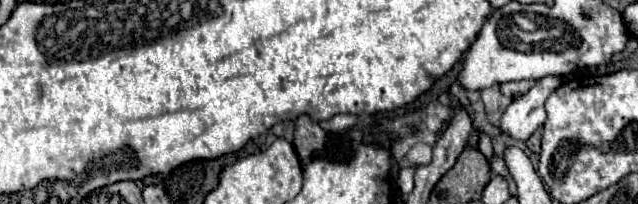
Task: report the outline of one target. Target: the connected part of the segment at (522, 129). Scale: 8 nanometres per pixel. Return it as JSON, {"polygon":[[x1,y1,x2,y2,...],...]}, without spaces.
{"polygon":[[545,76,517,100,513,100,501,116,499,130,513,140,525,142,545,122,545,100,559,88,559,76]]}

